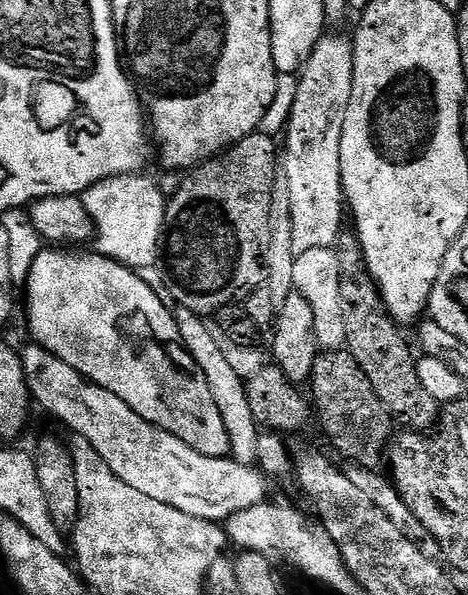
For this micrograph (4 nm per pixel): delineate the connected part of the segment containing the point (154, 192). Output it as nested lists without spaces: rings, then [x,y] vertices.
[[[127,175],[124,177],[109,177],[108,179],[88,187],[81,194],[81,201],[88,211],[88,215],[94,221],[97,252],[102,256],[112,259],[116,263],[126,265],[135,271],[146,271],[159,264],[160,246],[162,243],[162,231],[166,228],[167,194],[162,194],[162,189],[154,181],[149,181],[146,175]]]

